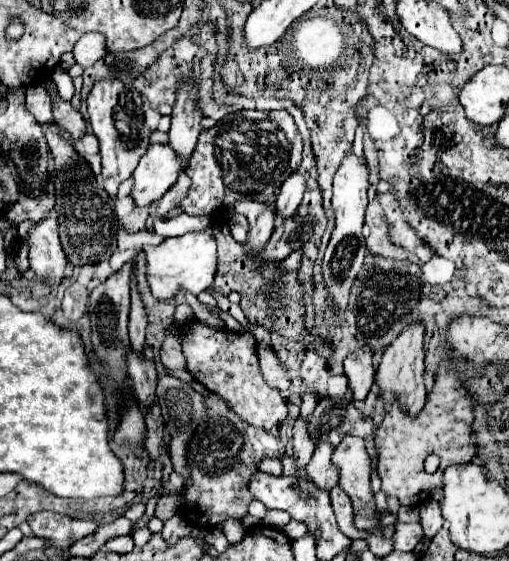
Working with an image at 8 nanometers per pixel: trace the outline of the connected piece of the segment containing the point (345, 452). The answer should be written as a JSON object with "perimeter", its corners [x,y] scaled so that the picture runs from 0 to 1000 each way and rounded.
{"perimeter":[[[676,779],[656,800],[652,825],[668,843],[664,865],[688,886],[695,900],[695,932],[703,943],[743,939],[739,914],[731,911],[735,889],[727,875],[727,815],[715,797],[715,783]]]}

